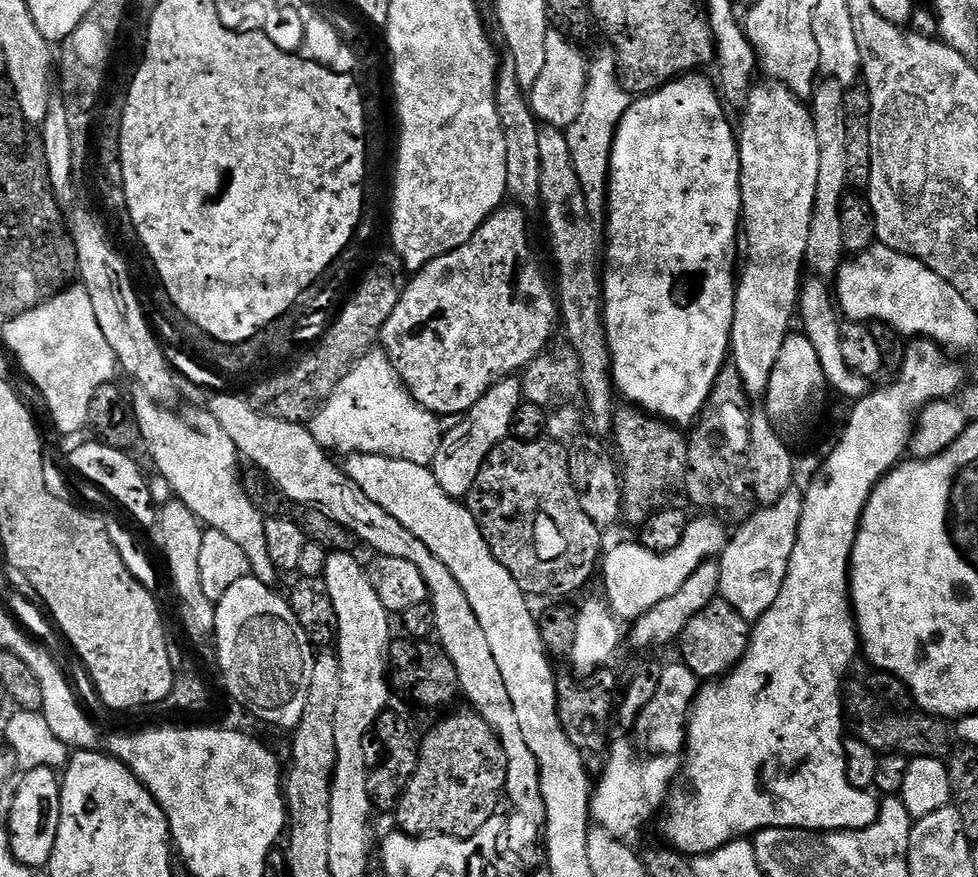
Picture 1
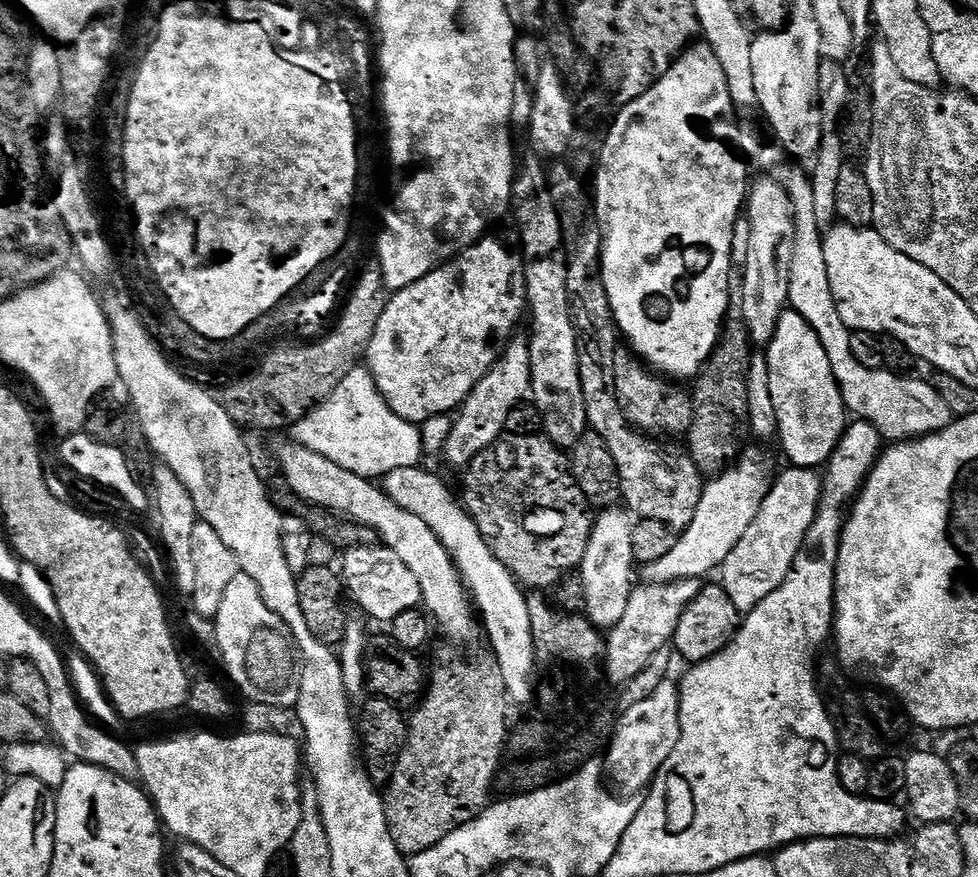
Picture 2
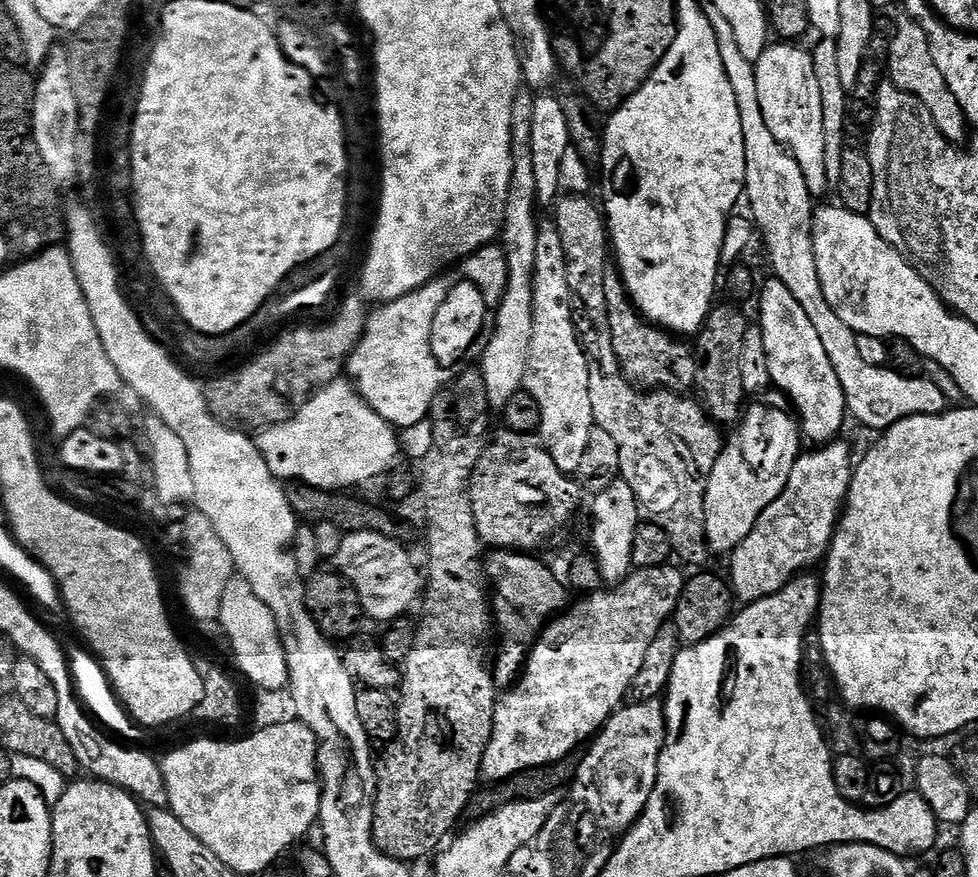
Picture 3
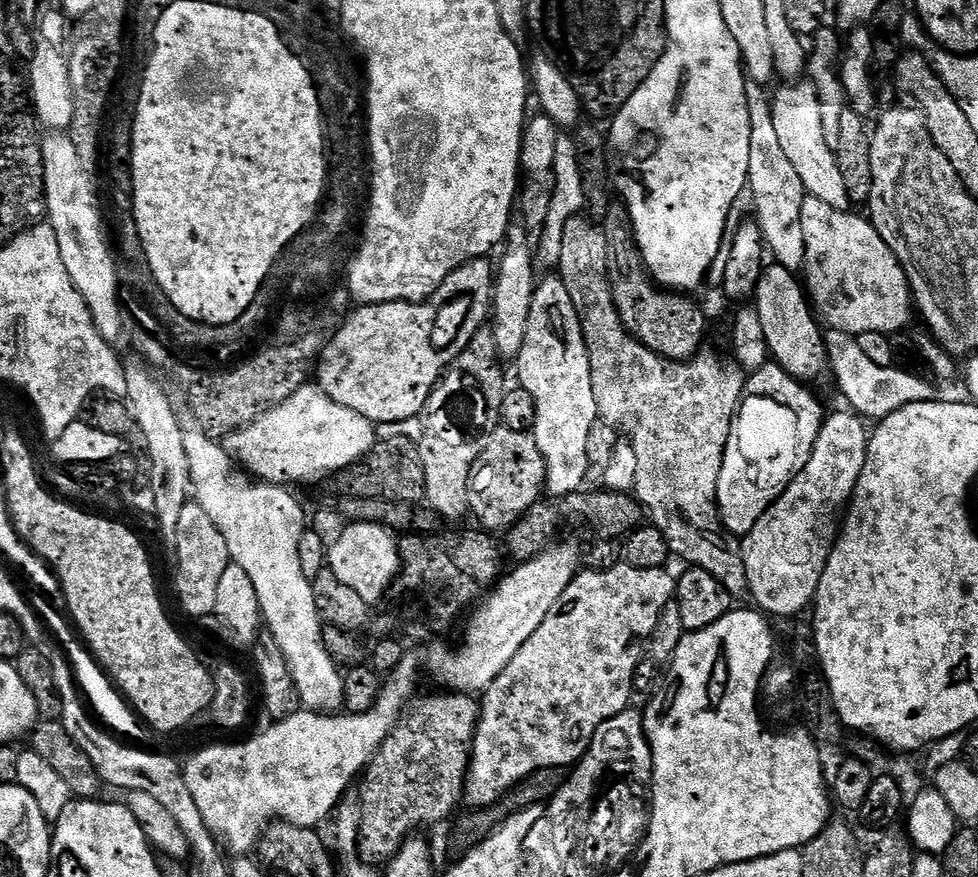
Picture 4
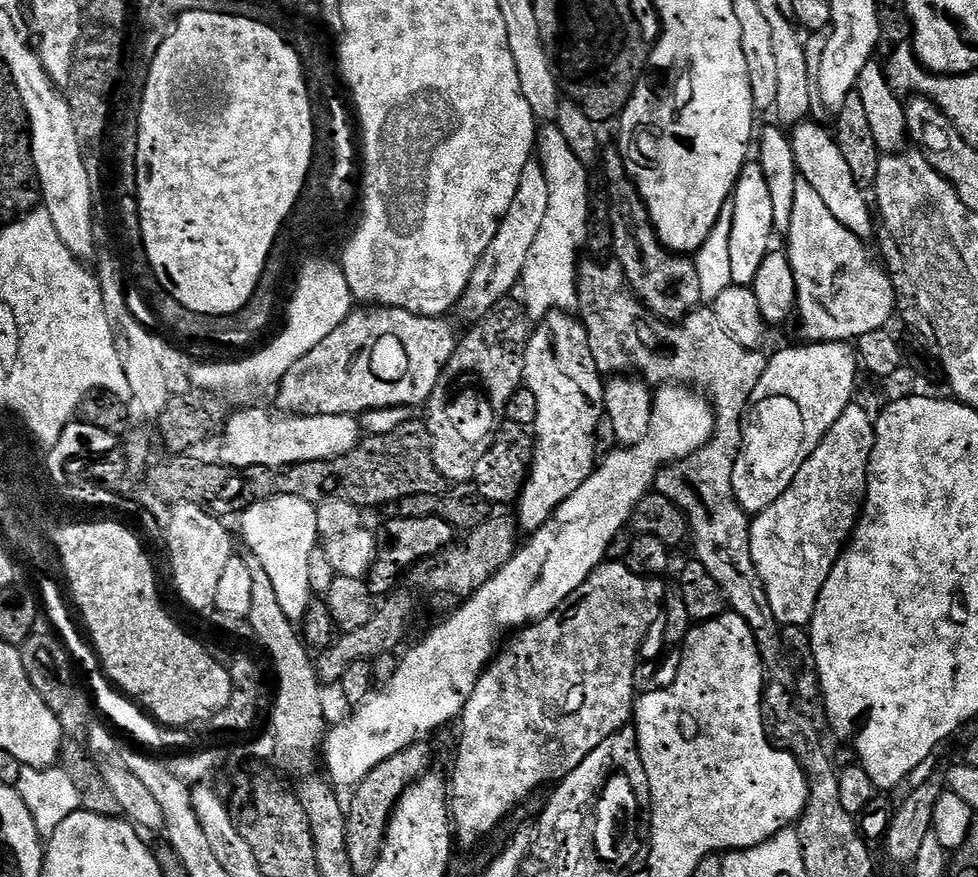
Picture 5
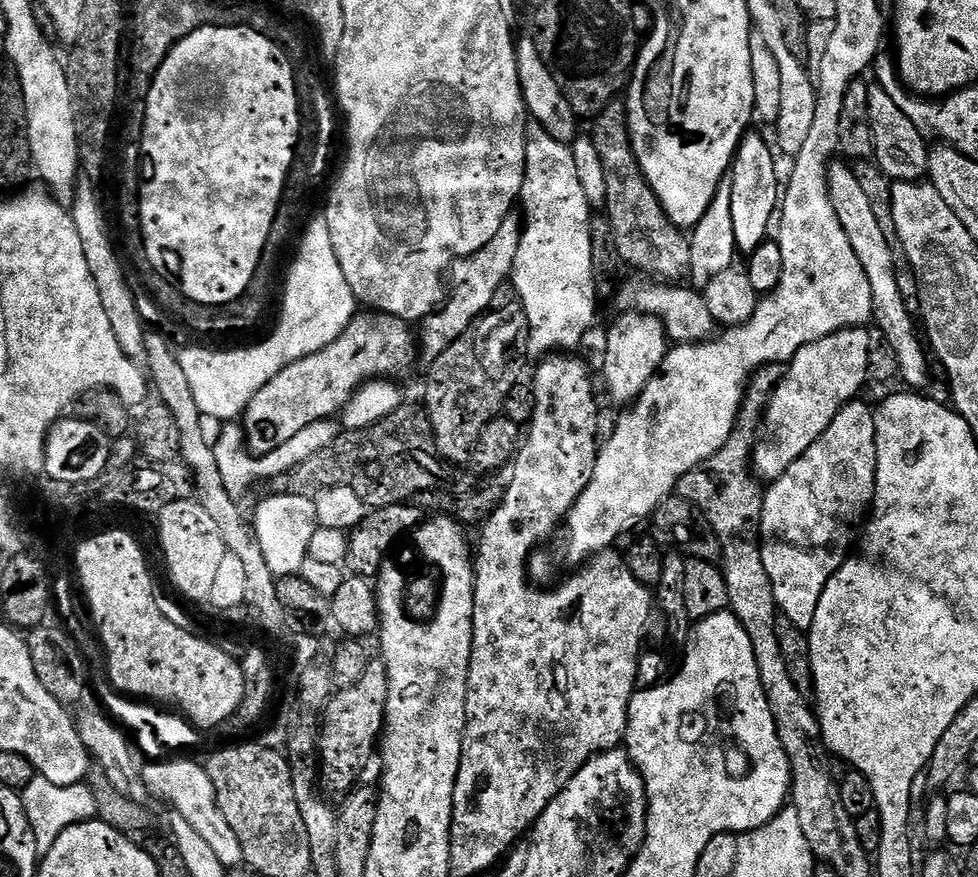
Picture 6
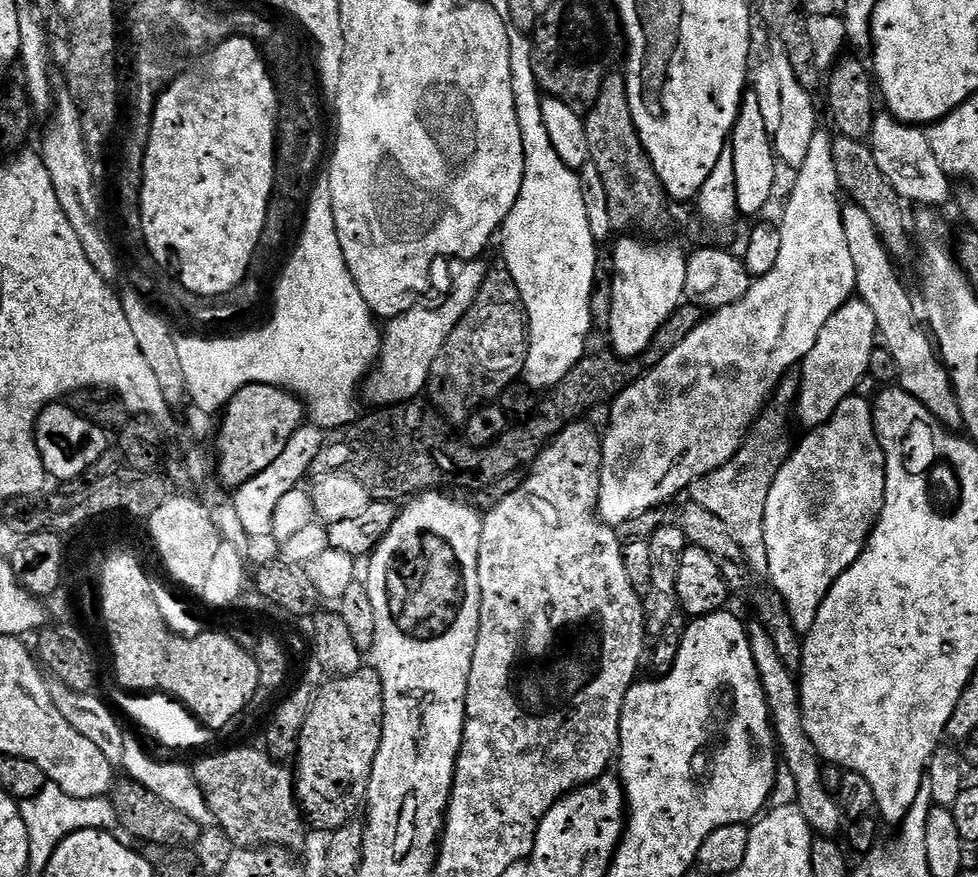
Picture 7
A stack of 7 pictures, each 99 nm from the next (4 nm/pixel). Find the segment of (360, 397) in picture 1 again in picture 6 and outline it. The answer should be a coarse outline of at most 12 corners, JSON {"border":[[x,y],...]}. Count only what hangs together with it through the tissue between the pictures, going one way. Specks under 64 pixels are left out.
{"border":[[335,419],[310,422],[265,456],[248,451],[239,423],[214,436],[222,482],[241,498],[259,480],[297,468],[325,452]]}

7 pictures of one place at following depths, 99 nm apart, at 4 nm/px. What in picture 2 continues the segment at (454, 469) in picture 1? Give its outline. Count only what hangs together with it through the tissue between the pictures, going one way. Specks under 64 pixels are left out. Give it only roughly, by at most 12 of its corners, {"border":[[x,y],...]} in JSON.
{"border":[[515,335],[461,405],[442,453],[466,468],[529,395],[529,339]]}

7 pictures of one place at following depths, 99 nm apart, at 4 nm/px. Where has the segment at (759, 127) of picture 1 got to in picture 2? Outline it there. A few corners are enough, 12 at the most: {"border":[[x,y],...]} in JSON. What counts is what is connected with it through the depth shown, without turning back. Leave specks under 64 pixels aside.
{"border":[[775,178],[751,185],[740,312],[766,346],[789,307],[794,214]]}

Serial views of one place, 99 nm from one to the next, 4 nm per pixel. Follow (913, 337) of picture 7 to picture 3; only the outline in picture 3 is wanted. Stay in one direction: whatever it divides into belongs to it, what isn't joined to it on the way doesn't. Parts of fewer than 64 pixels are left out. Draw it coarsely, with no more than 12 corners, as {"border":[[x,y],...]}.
{"border":[[772,42],[754,61],[770,134],[813,197],[829,191],[812,53]]}

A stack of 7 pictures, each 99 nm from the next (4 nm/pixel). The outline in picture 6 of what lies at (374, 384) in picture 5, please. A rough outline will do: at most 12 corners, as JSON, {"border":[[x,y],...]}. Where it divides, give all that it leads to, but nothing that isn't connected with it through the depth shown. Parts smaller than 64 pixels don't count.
{"border":[[364,310],[248,403],[265,456],[418,356],[409,321]]}

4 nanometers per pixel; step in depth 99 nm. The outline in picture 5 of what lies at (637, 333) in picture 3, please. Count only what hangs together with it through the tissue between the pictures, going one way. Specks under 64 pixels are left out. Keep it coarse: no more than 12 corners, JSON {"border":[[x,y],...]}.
{"border":[[619,151],[602,156],[614,258],[647,311],[702,304],[696,261],[656,237]]}

